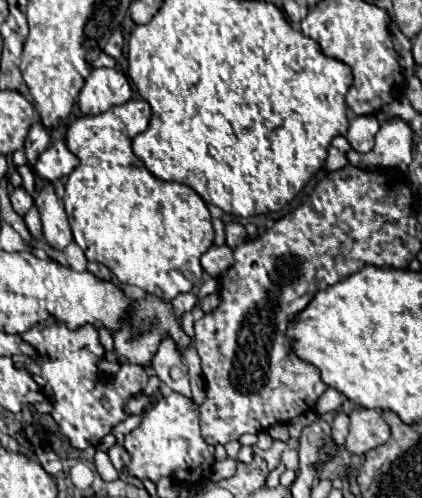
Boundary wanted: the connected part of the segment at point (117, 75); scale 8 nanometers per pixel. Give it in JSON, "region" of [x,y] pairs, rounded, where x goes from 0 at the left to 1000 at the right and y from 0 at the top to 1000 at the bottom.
{"region":[[[227,137],[204,157],[190,193],[185,213],[194,229],[227,233],[265,213],[284,213],[303,205],[313,193],[313,177],[303,157],[275,141],[275,137]]]}

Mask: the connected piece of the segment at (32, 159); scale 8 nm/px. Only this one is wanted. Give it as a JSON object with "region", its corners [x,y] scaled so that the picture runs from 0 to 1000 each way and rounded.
{"region":[[[85,245],[85,249],[71,257],[66,277],[62,277],[62,289],[57,289],[57,305],[62,305],[66,329],[71,329],[76,337],[81,337],[85,321],[90,321],[90,313],[114,297],[114,289],[118,289],[118,269],[114,269],[114,261],[109,261],[95,245]]]}

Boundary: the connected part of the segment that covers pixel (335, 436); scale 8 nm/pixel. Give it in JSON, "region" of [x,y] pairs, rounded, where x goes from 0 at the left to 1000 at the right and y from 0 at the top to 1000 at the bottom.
{"region":[[[801,831],[787,847],[787,884],[796,896],[810,896],[820,888],[820,876],[825,876],[825,835]]]}

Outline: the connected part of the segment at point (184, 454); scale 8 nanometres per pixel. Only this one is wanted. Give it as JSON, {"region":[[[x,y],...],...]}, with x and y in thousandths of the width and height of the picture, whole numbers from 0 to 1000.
{"region":[[[408,787],[403,795],[393,799],[379,799],[370,811],[360,811],[346,827],[341,827],[341,839],[332,847],[332,855],[322,863],[313,863],[308,871],[299,871],[299,884],[294,884],[294,900],[303,904],[308,912],[308,932],[299,940],[303,956],[313,960],[327,960],[327,964],[360,964],[360,968],[374,968],[379,960],[436,960],[441,968],[450,968],[450,956],[469,952],[474,964],[483,960],[498,960],[498,944],[502,944],[502,932],[507,932],[507,896],[493,892],[479,871],[474,871],[474,851],[469,851],[469,811],[455,803],[455,799],[441,799],[431,791],[417,791]]]}

